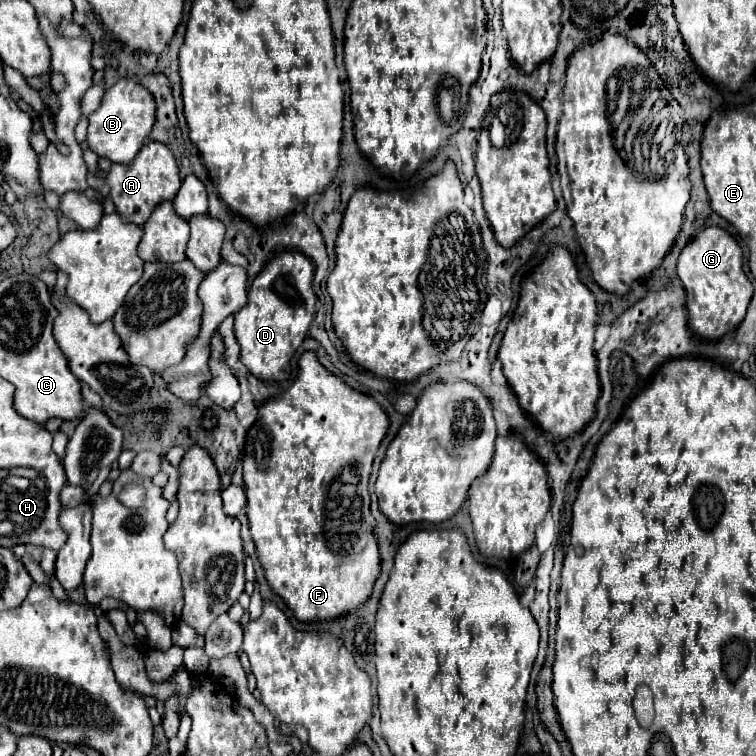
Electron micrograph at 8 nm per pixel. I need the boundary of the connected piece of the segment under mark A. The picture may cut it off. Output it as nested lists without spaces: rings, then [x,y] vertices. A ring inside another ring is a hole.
[[[146,141],[146,145],[130,163],[114,163],[108,175],[110,197],[118,213],[136,225],[144,225],[144,221],[148,221],[152,209],[160,201],[172,201],[180,185],[182,185],[182,177],[180,177],[178,161],[170,151],[170,147],[160,141]]]

